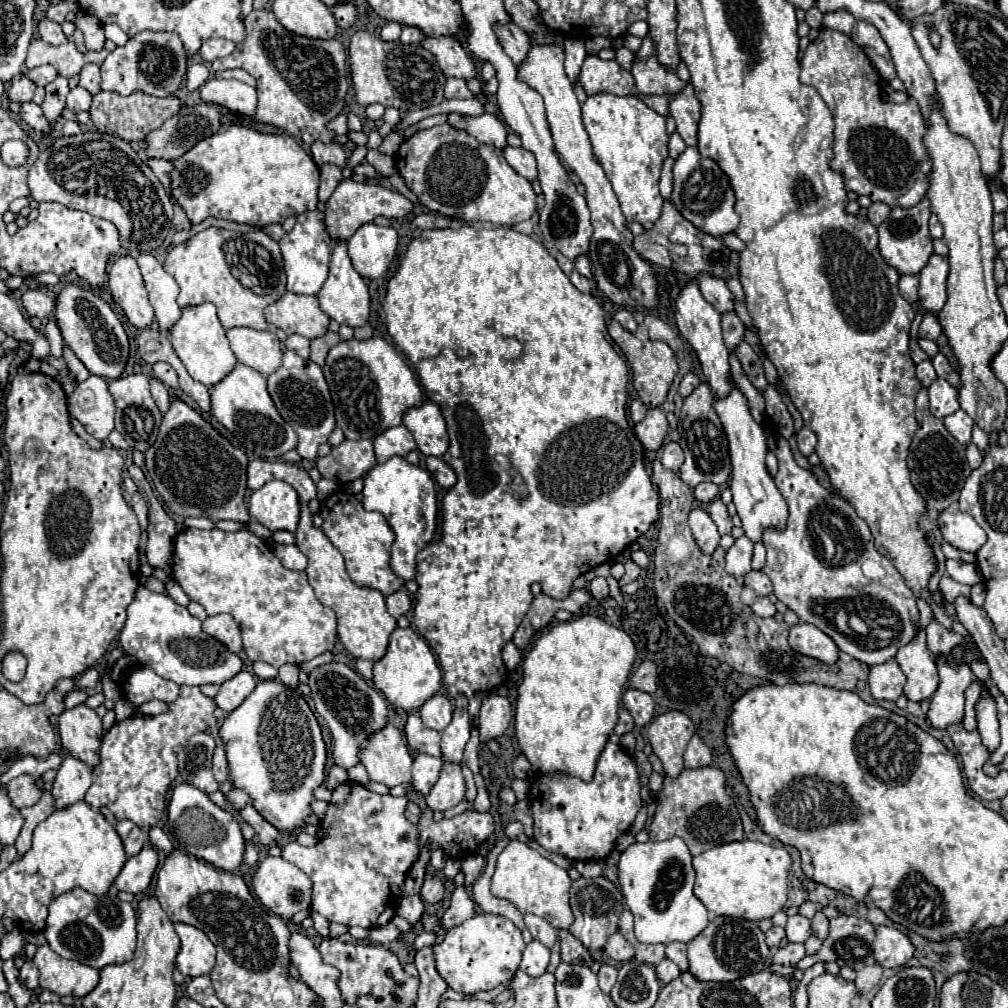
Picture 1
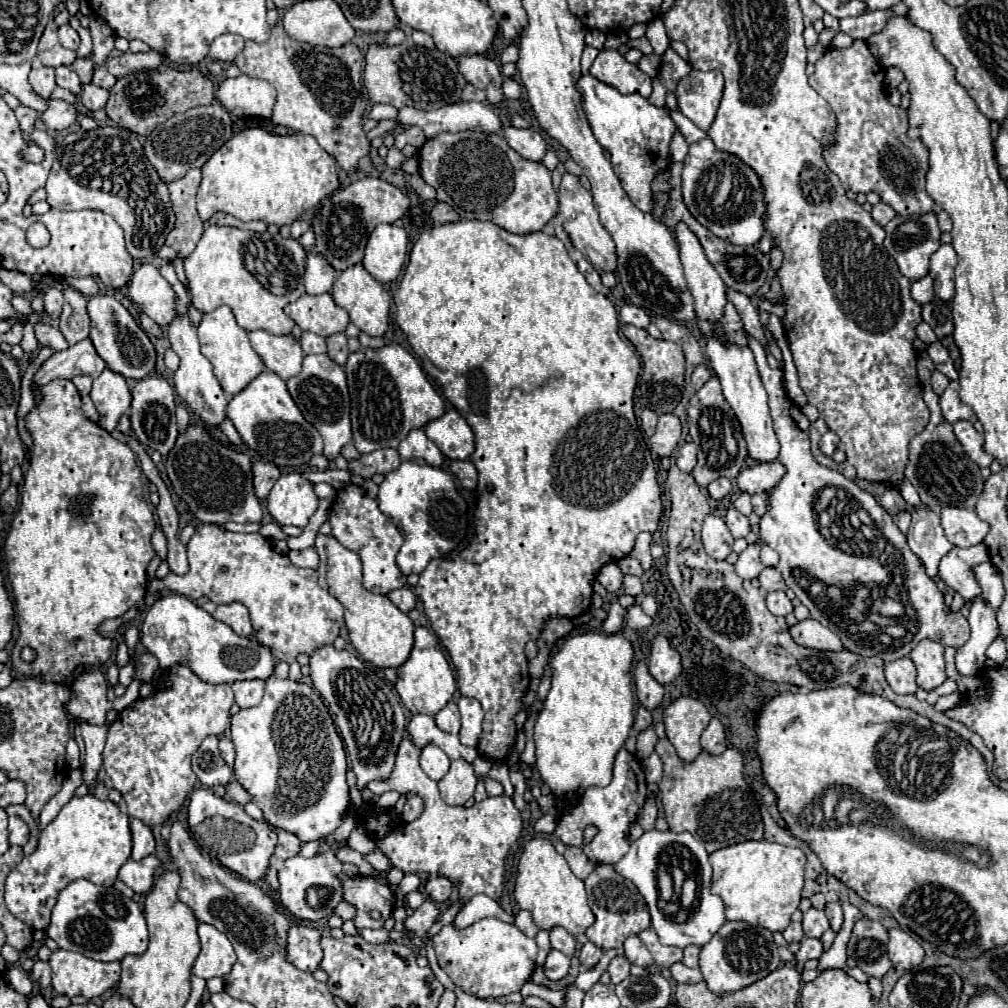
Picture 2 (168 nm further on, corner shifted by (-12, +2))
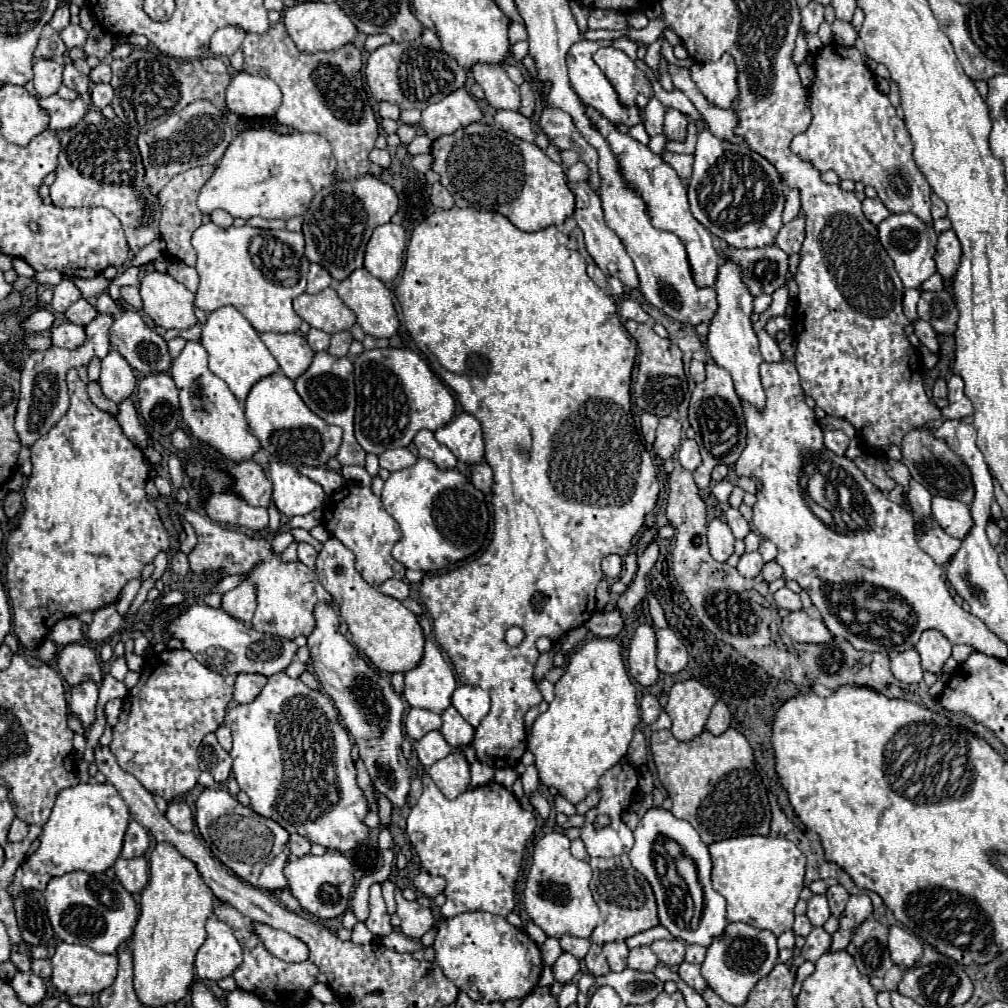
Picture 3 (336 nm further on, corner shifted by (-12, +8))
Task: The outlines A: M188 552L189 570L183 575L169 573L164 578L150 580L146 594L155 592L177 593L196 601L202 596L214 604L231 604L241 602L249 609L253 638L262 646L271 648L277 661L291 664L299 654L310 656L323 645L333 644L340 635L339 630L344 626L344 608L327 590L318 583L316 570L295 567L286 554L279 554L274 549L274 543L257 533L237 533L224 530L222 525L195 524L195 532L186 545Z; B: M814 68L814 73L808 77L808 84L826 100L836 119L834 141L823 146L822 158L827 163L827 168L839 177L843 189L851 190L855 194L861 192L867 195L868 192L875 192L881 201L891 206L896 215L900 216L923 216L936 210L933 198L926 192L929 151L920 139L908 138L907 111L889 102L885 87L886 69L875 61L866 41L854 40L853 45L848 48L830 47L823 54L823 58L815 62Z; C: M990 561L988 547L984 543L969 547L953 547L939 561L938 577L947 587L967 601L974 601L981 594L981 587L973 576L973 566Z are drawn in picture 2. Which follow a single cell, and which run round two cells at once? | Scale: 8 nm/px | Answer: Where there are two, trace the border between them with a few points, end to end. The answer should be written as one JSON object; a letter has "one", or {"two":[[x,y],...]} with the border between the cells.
{"A":"one","B":"one","C":"one"}

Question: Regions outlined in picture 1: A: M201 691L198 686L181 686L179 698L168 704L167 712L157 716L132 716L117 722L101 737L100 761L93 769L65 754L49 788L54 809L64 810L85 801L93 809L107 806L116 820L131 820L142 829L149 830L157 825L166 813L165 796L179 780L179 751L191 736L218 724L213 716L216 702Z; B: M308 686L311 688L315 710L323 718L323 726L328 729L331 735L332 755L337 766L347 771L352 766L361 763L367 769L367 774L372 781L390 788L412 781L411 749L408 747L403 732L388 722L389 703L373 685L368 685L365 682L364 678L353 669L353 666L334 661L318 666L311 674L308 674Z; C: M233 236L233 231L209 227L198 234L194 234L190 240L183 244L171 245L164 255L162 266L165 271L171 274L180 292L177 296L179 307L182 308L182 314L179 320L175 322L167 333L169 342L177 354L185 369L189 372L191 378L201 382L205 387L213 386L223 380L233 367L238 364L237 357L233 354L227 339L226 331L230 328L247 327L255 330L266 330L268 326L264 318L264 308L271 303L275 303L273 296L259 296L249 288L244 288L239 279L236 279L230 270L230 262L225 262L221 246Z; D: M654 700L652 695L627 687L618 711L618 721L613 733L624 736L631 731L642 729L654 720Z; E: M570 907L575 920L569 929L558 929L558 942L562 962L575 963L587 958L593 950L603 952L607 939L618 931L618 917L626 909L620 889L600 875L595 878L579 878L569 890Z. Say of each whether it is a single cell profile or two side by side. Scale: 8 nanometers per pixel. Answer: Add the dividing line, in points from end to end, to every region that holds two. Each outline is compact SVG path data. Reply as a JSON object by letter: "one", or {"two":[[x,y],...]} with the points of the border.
{"A":{"two":[[92,769],[91,782],[84,794],[84,800]]},"B":{"two":[[388,723],[385,723],[377,731],[373,731],[358,745],[357,757],[360,762]]},"C":{"two":[[182,309],[186,305],[195,305],[209,301],[215,307],[218,320],[225,331]]},"D":{"two":[[621,706],[630,713],[636,729]]},"E":{"two":[[568,931],[580,941],[590,952]]}}

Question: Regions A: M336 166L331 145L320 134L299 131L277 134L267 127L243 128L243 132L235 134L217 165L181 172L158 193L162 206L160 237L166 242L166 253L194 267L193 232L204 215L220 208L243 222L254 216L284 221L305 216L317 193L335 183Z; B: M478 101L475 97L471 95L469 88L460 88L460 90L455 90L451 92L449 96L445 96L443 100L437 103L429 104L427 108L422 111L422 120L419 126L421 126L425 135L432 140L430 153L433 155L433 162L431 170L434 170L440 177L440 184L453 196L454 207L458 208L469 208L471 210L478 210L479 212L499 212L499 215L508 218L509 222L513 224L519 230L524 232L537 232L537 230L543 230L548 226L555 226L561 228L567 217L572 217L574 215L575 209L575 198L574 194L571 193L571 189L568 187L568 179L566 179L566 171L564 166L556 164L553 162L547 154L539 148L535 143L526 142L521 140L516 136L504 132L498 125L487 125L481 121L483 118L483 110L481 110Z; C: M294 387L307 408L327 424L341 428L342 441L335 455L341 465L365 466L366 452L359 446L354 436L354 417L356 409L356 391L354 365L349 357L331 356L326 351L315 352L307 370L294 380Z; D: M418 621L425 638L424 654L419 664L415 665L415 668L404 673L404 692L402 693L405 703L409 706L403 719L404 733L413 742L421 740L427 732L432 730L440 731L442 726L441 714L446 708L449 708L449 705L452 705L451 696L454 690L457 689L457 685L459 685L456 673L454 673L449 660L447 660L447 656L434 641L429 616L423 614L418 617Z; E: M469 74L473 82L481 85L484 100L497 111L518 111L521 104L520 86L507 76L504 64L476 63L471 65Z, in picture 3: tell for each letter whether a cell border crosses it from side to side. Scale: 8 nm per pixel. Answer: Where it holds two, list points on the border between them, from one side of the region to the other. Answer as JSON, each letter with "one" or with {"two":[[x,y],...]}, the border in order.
{"A":{"two":[[216,165],[210,176],[201,186],[195,201],[198,209],[204,214]]},"B":{"two":[[480,121],[471,122],[451,133],[438,135],[432,141]]},"C":"one","D":{"two":[[409,707],[425,707],[440,715]]},"E":"one"}

